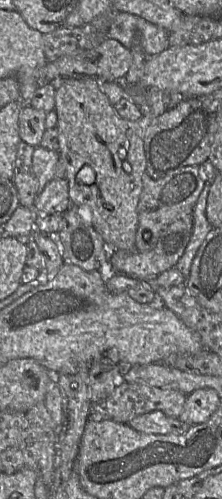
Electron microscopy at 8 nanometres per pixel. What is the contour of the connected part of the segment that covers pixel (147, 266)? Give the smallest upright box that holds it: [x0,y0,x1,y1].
[109,214,193,282]

